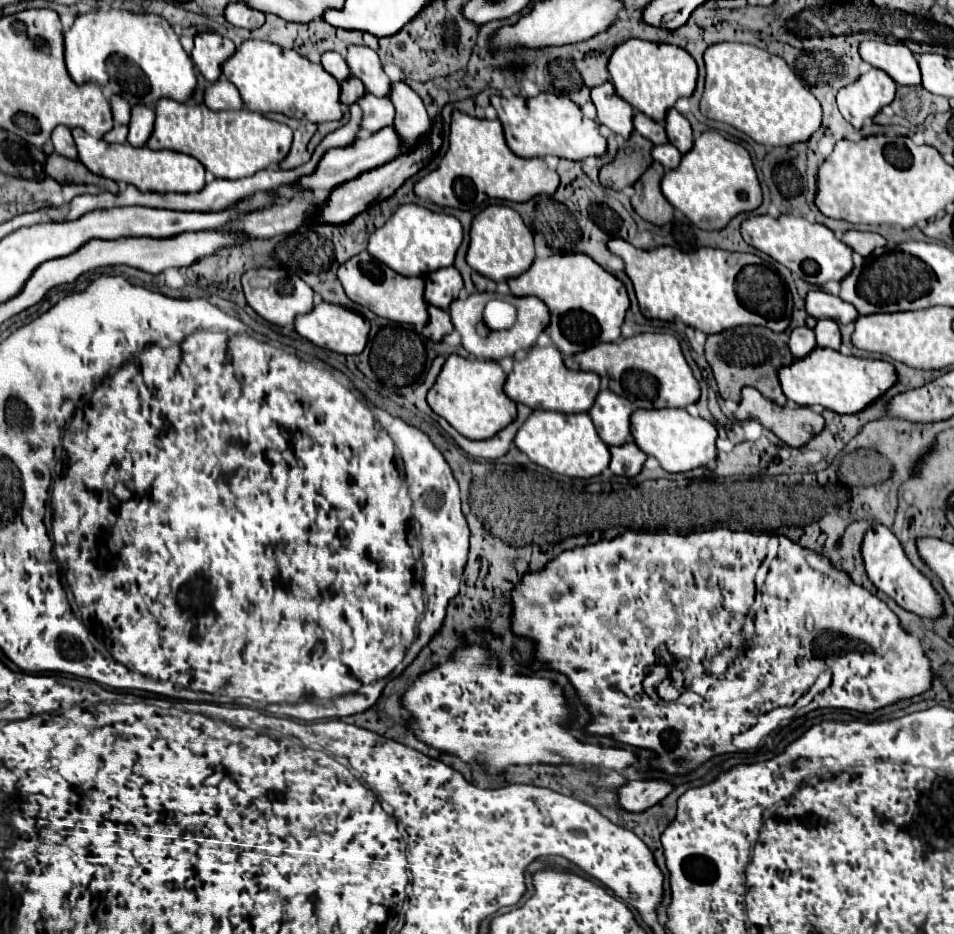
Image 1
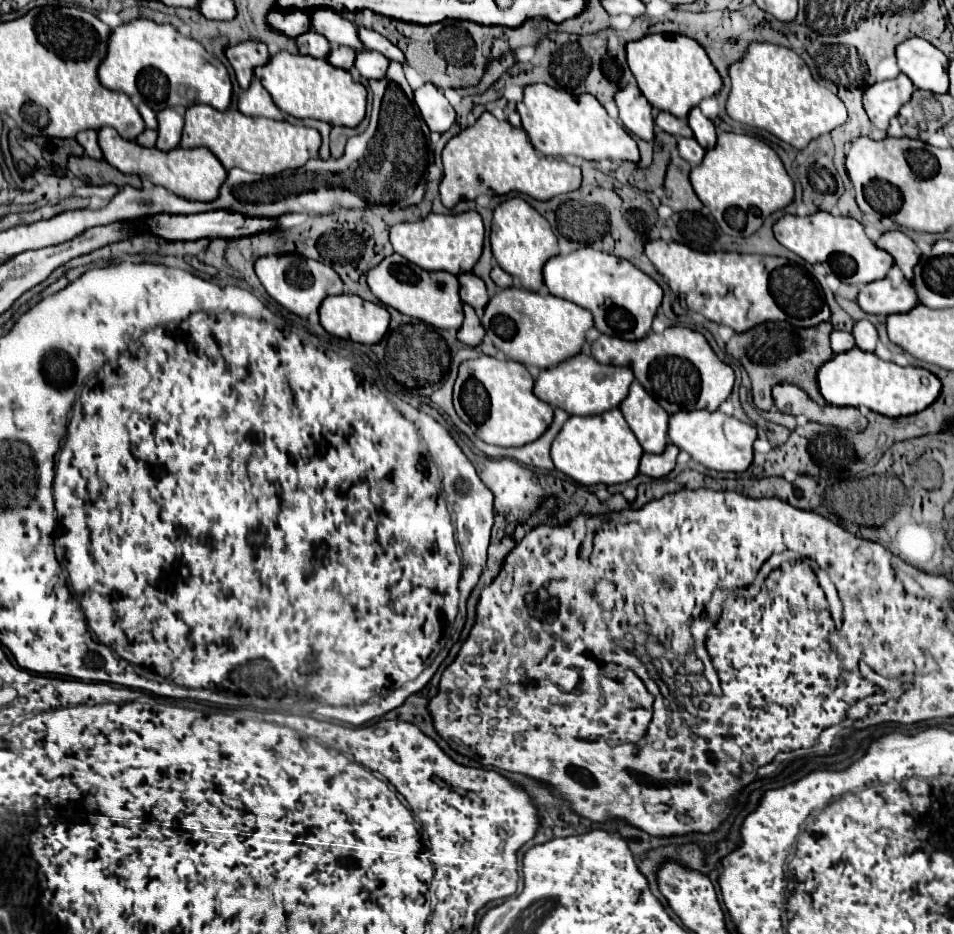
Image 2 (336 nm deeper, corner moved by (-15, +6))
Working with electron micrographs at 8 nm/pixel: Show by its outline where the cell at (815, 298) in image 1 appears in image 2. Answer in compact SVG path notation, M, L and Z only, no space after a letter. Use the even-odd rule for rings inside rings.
M890 279L872 281L860 287L858 305L866 313L874 315L892 315L906 313L920 303L916 287L912 281L902 279L900 285L892 285Z

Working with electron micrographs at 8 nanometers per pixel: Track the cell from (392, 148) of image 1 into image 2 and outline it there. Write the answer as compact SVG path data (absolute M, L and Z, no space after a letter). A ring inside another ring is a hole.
M426 83L420 89L416 89L414 101L420 107L420 113L422 113L424 121L428 123L430 131L444 133L454 123L456 113L452 109L452 105L432 83Z

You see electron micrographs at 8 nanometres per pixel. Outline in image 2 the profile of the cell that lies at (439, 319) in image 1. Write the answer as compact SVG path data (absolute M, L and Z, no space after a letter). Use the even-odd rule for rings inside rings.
M464 305L464 317L466 317L466 319L464 319L464 325L462 325L460 331L458 331L458 339L460 339L462 343L470 345L470 347L476 347L476 345L482 343L486 331L484 331L484 327L482 327L482 323L480 323L476 311L474 311L470 305Z

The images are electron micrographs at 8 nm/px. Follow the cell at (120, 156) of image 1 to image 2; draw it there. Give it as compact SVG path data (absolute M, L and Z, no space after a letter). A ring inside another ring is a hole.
M112 127L100 129L98 137L100 137L100 147L104 151L104 159L112 167L116 167L122 173L148 179L154 185L160 185L160 187L172 191L174 195L178 195L182 199L214 201L220 193L222 183L228 177L228 171L222 167L222 163L214 157L212 151L208 151L204 147L196 147L196 149L176 147L174 151L160 151L156 147L148 149L148 147L138 145L136 141L128 141L128 139L120 137L118 131Z

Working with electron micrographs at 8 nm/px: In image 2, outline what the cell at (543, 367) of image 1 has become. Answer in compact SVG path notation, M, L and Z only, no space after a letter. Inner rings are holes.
M580 353L552 369L542 371L534 383L534 395L552 407L564 409L570 415L600 415L618 407L626 399L632 381L632 369L602 365L594 357L586 357L584 353Z

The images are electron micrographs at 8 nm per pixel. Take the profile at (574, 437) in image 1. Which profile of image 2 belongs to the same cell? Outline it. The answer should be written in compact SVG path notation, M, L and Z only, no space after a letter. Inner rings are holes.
M620 409L594 417L570 417L552 443L552 461L556 469L582 485L616 485L634 479L642 453L644 451Z

